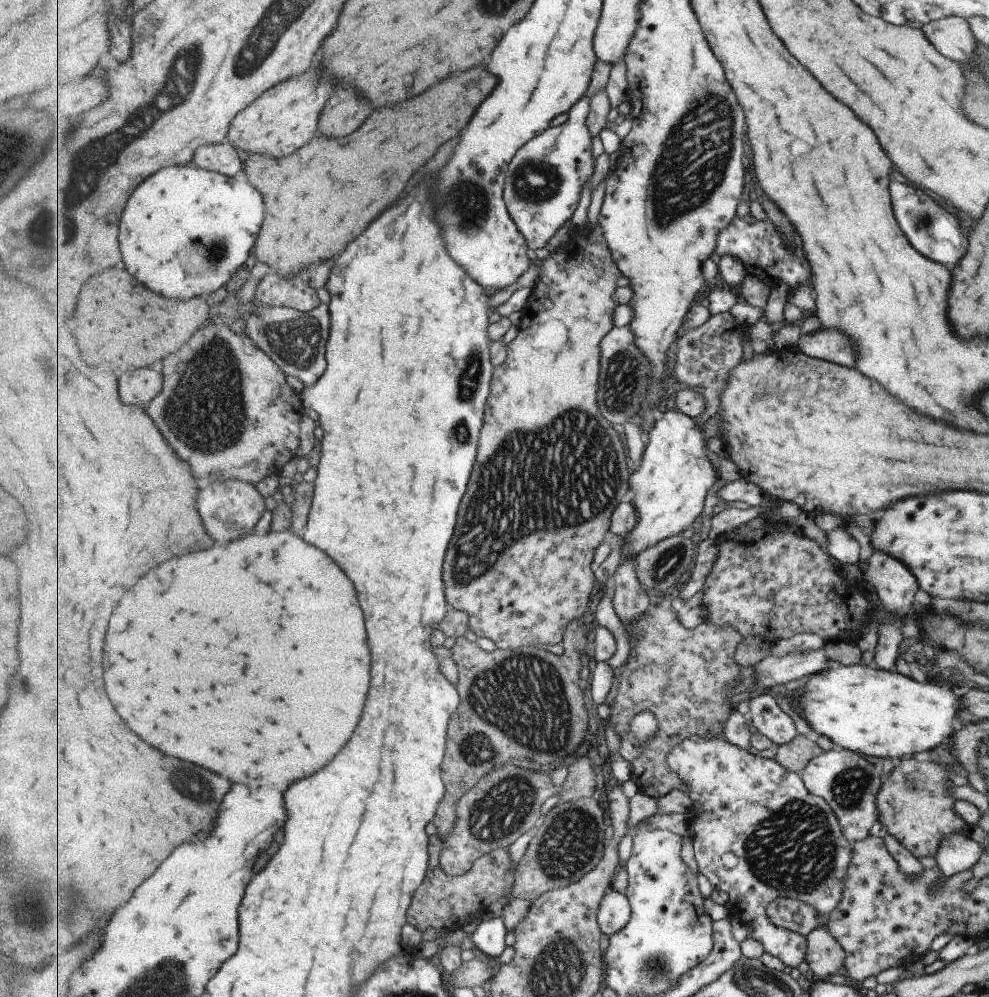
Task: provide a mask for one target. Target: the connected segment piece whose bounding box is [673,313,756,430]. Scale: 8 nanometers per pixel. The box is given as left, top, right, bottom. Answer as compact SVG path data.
M723 313L710 317L710 319L701 328L693 328L691 330L688 327L684 327L681 335L678 337L676 353L676 364L673 367L673 375L677 380L677 387L691 387L702 391L705 400L707 400L707 406L705 410L701 412L699 418L693 418L701 430L704 429L704 423L711 417L715 416L718 412L718 408L721 406L722 393L727 388L727 382L731 378L731 372L739 366L739 362L743 360L743 346L745 346L745 340L750 341L753 345L755 337L751 336L752 325L739 324L733 314Z

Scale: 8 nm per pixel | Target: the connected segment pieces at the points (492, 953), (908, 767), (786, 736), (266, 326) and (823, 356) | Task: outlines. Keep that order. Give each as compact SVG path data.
M500 917L482 921L471 934L476 952L482 953L485 958L499 958L507 947L505 944L507 932L509 930Z
M905 757L883 776L878 794L875 794L878 821L916 858L934 856L939 842L947 834L968 834L966 822L953 812L953 798L947 796L949 782L941 766Z
M754 694L749 696L751 725L755 731L765 735L776 745L793 742L799 735L799 728L795 718L789 716L777 698L767 694Z
M241 294L228 296L219 306L218 314L227 318L227 326L235 328L237 322L245 322L245 333L257 342L257 346L269 354L286 375L293 375L303 383L302 392L321 378L327 368L325 350L331 330L331 312L327 304L319 305L314 311L293 310L292 307L271 306L261 303L256 295L250 302L241 302Z
M821 330L803 334L797 344L797 348L803 351L815 360L829 360L835 362L839 366L849 366L853 364L853 356L849 354L851 350L847 350L849 346L845 346L847 342L841 340L841 336L833 334L831 330Z

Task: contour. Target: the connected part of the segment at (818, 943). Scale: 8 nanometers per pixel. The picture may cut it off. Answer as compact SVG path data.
M817 927L807 936L806 961L810 975L827 980L833 974L842 972L844 952L839 943L823 927Z

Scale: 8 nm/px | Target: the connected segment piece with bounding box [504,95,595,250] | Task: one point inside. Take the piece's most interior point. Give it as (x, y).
(542, 189)

